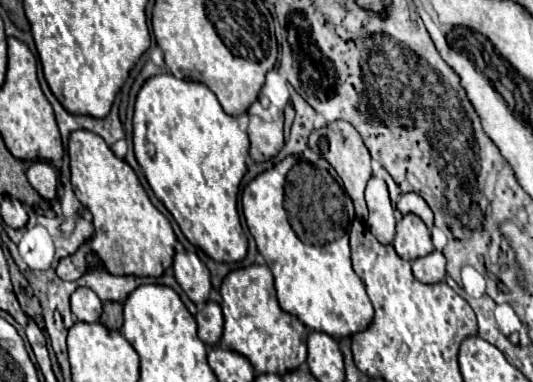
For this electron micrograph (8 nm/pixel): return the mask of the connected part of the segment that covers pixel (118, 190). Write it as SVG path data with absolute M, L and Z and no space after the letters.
M84 129L70 133L68 153L72 189L78 201L92 213L94 235L74 255L68 255L58 261L56 275L64 281L74 281L84 275L84 255L90 249L100 261L104 261L104 267L110 273L160 277L166 271L166 265L172 265L176 235L172 231L170 221L152 205L132 167L124 159L116 157L100 135Z

